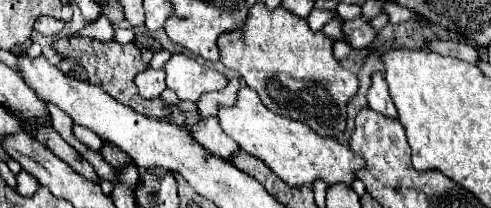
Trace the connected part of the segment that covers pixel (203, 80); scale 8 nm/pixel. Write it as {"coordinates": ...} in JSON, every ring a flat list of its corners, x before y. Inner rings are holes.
{"coordinates":[[172,54,164,66,166,86,178,94,178,98,188,102,198,102,204,92,222,90,228,80,222,72,198,64,186,54]]}

